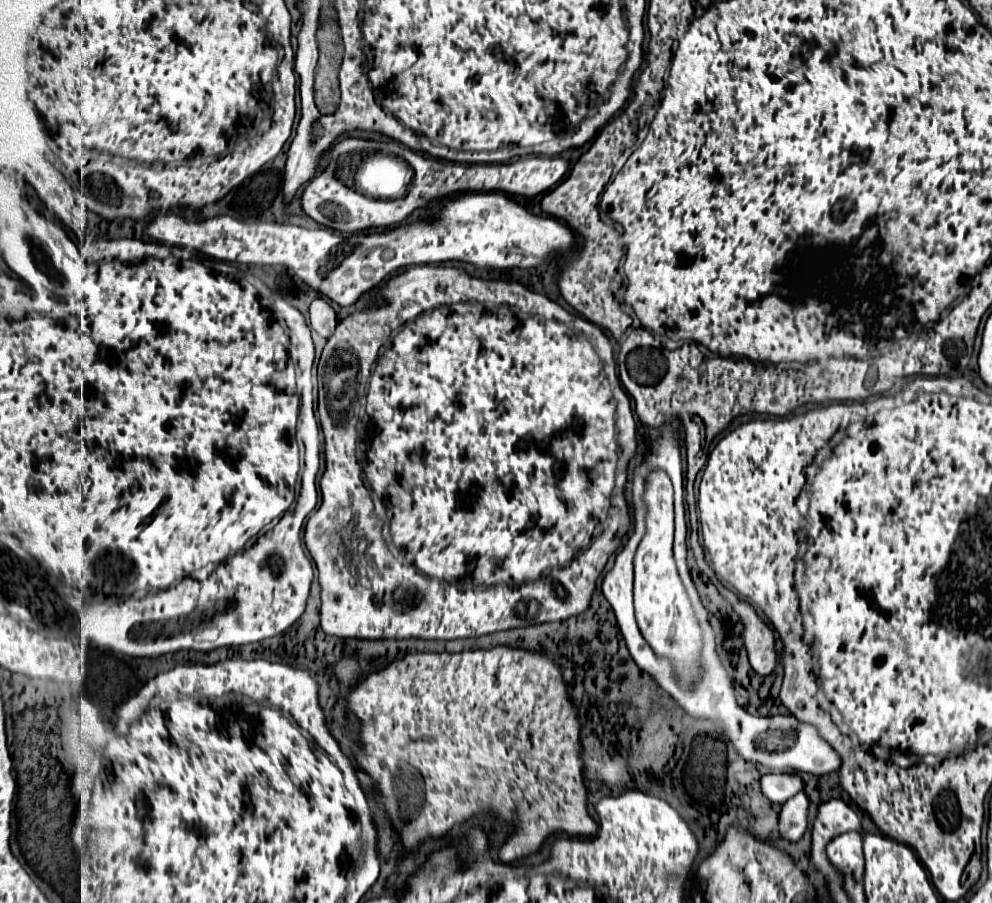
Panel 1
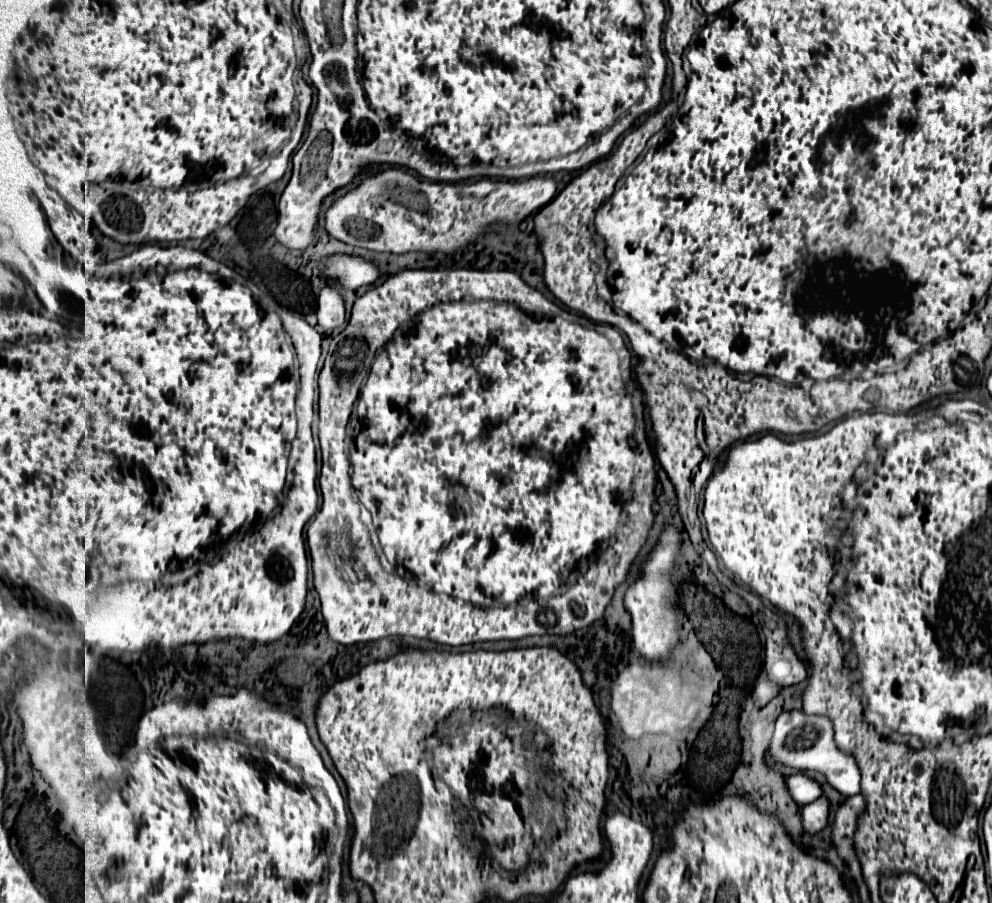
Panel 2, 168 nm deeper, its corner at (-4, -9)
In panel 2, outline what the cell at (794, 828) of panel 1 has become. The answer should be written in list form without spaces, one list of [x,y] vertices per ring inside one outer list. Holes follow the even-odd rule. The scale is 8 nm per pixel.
[[[826,797],[816,799],[814,803],[804,805],[802,809],[802,819],[804,819],[804,829],[808,833],[818,833],[828,825],[828,813],[830,813],[830,801]]]

